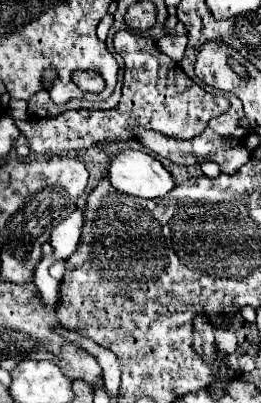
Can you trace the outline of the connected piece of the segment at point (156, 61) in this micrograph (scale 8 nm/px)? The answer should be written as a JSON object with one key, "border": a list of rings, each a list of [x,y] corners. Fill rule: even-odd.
{"border":[[[118,31],[114,35],[114,49],[124,59],[124,87],[120,103],[110,111],[84,111],[70,109],[56,117],[32,119],[32,121],[16,121],[22,135],[28,139],[30,149],[36,153],[56,153],[68,149],[88,149],[98,141],[114,139],[126,141],[132,137],[132,127],[142,125],[154,129],[162,135],[170,135],[176,139],[190,139],[200,135],[208,119],[222,115],[230,103],[222,95],[210,95],[200,85],[196,85],[170,57],[156,49],[154,41],[142,39],[138,33]]]}

